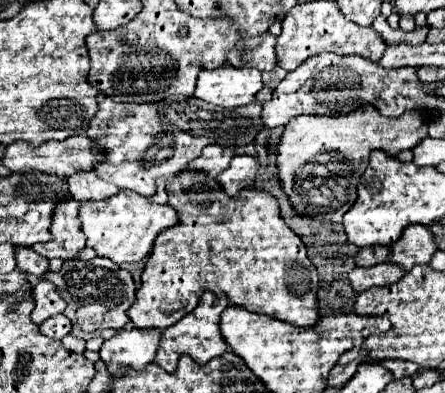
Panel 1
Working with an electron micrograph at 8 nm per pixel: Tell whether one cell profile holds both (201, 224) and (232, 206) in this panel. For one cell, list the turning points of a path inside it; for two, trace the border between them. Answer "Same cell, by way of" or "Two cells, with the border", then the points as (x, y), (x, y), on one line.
Same cell, by way of (215, 219)

